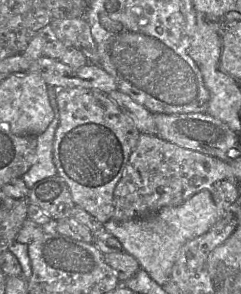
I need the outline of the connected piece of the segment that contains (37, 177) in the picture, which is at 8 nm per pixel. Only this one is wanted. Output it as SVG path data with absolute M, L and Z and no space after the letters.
M48 86L47 94L54 112L54 118L48 128L37 136L36 158L30 169L21 177L28 189L37 182L57 175L53 162L53 144L55 132L59 124L59 109L56 101L57 91L53 86Z

